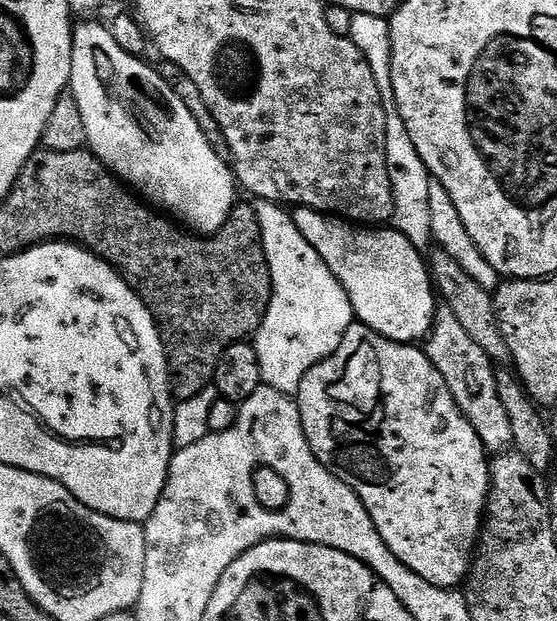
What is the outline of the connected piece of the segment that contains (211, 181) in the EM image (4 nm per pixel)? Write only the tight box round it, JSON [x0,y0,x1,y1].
[69,20,237,236]

